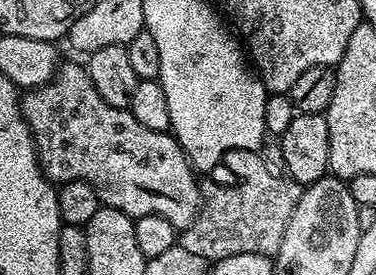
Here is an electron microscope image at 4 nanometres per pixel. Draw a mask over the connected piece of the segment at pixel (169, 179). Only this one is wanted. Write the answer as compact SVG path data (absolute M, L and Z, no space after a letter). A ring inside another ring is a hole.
M61 62L50 82L29 90L21 98L20 111L36 140L40 170L53 184L86 181L96 190L103 206L118 209L135 220L157 215L166 217L170 225L183 229L196 219L202 202L202 187L199 182L196 184L197 172L188 162L175 135L168 131L146 129L146 125L141 125L131 111L106 105L98 89L94 89L94 81L90 81L87 66Z

